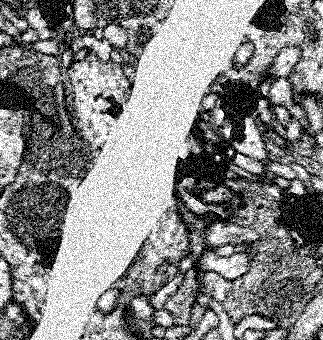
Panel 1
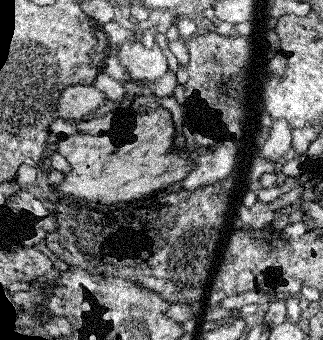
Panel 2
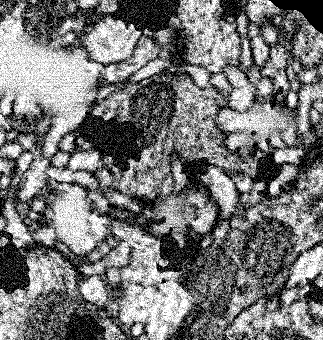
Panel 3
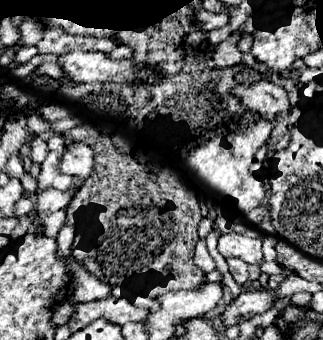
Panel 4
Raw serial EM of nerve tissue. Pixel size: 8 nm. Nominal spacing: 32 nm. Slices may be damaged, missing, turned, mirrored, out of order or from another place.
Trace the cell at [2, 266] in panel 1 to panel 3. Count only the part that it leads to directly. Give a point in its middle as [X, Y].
[308, 266]

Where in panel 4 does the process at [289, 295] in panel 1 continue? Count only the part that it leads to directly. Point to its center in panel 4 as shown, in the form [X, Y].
[147, 222]

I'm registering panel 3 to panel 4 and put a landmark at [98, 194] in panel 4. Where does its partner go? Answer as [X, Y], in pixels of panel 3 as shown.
[198, 118]

